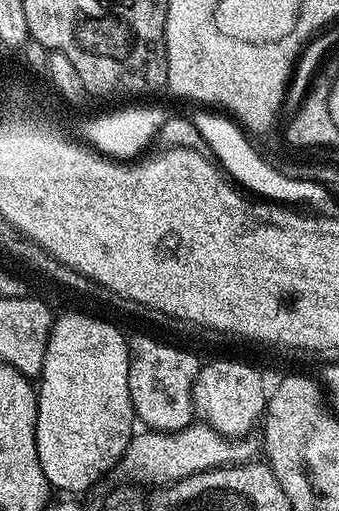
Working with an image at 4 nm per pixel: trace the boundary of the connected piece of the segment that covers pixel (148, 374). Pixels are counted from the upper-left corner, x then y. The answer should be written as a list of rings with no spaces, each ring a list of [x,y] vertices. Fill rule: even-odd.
[[[150,336],[129,337],[130,365],[128,390],[132,398],[135,417],[147,429],[156,432],[179,432],[192,423],[196,416],[194,383],[198,377],[200,360],[186,348],[153,340]]]

